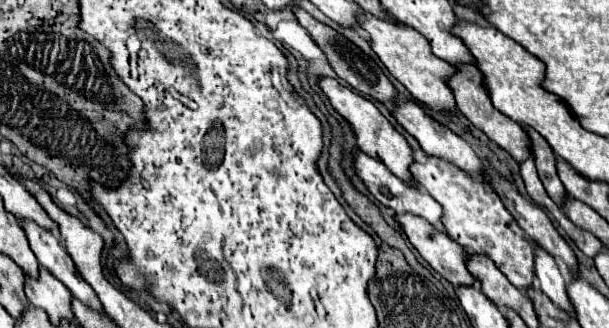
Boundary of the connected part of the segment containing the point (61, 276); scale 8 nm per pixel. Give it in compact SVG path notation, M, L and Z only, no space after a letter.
M31 221L21 223L21 227L27 233L31 251L35 253L39 265L43 265L65 287L69 287L77 299L83 299L83 303L87 303L87 307L91 307L93 311L103 311L99 297L93 293L93 287L79 275L73 259L67 255L65 247L59 243L59 239L55 235L43 231L41 227L37 227Z

